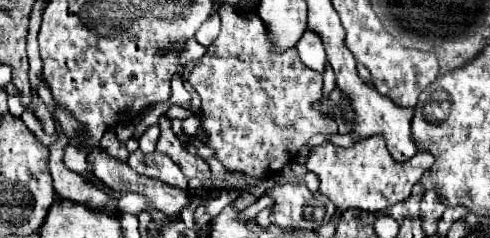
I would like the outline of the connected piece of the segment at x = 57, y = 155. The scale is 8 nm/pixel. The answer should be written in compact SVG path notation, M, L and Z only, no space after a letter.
M54 114L52 119L56 126L56 132L59 139L50 146L49 170L55 184L55 190L59 192L61 198L67 198L71 202L91 202L93 206L103 206L107 196L105 192L97 190L93 184L89 184L87 180L83 180L79 174L71 172L65 164L63 164L63 154L65 154L65 146L69 143L69 139L62 131L58 120Z

